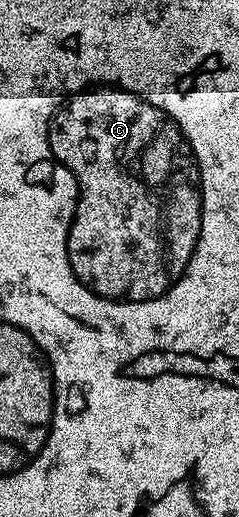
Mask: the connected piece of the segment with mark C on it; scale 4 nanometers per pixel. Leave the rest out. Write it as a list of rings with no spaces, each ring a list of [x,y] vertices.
[[[90,87],[80,93],[74,93],[53,114],[53,119],[49,122],[49,146],[54,158],[77,181],[77,210],[73,212],[73,223],[69,226],[69,262],[73,274],[93,293],[100,291],[101,269],[109,269],[109,261],[113,261],[113,265],[117,265],[117,261],[145,261],[145,241],[157,241],[157,225],[173,225],[173,221],[177,221],[177,209],[173,209],[173,201],[201,201],[201,175],[197,160],[193,158],[189,142],[182,135],[181,128],[162,109],[155,108],[142,97],[136,97],[125,89]]]

